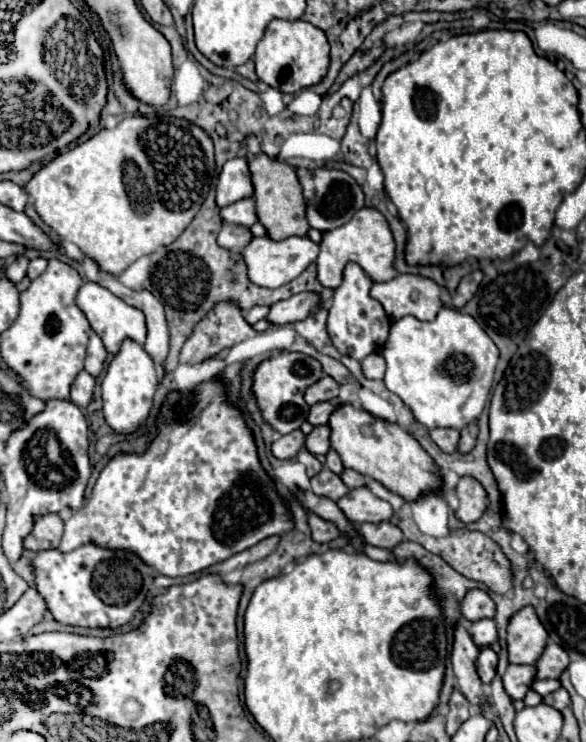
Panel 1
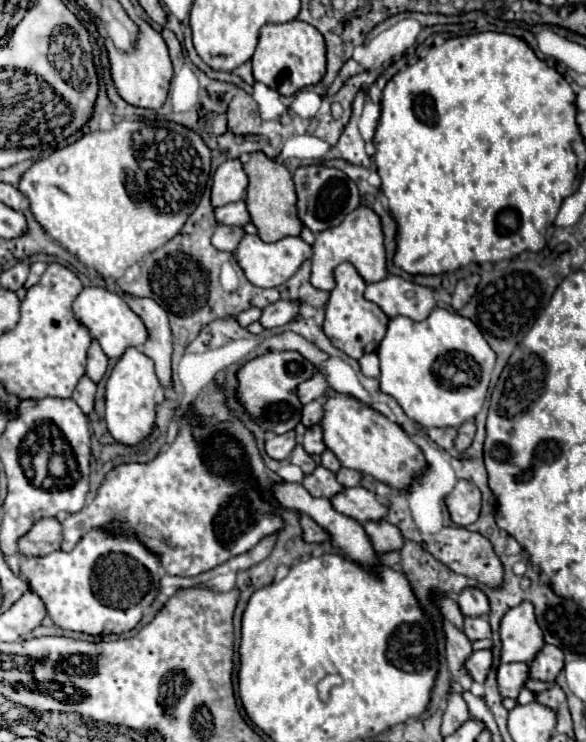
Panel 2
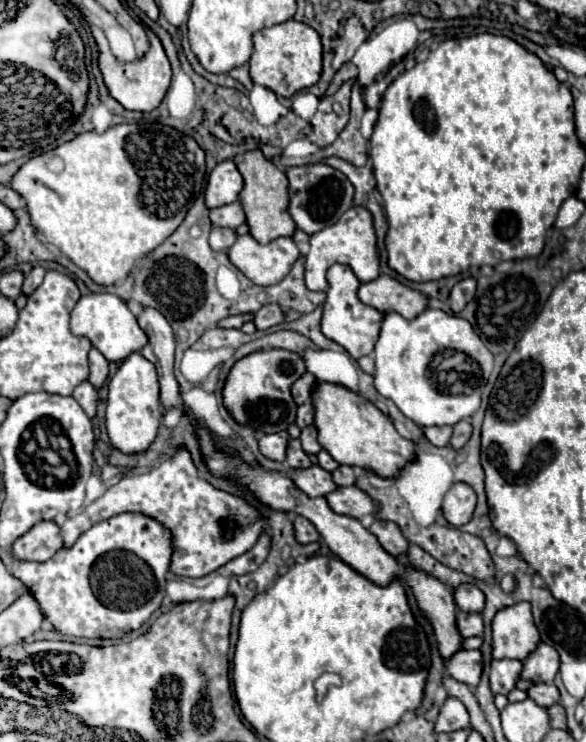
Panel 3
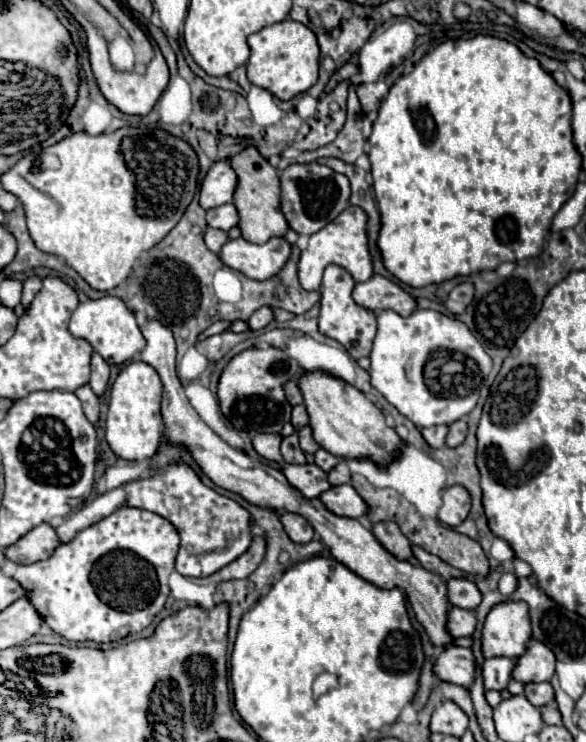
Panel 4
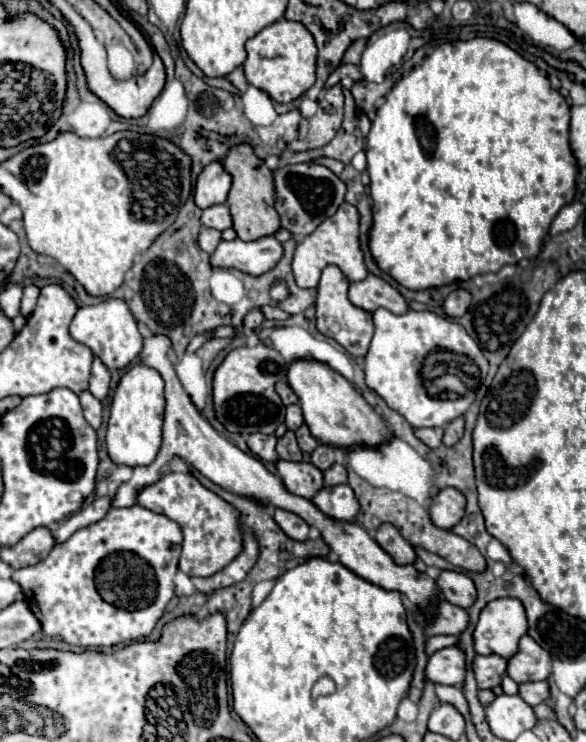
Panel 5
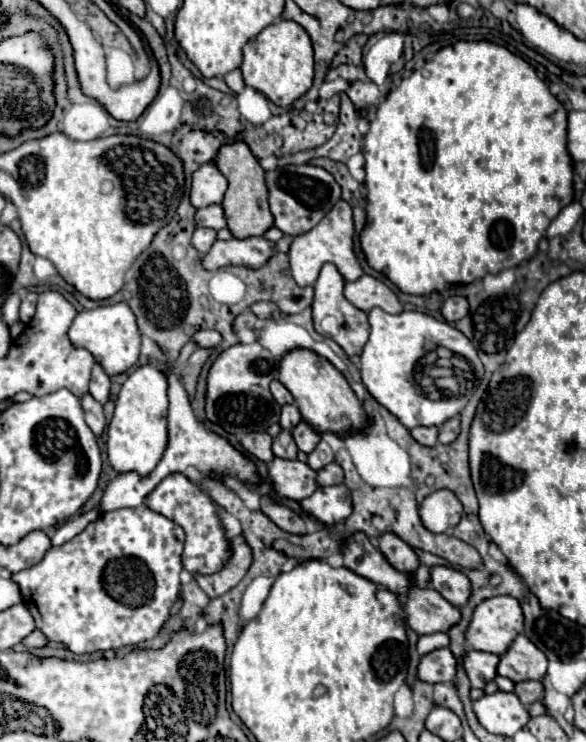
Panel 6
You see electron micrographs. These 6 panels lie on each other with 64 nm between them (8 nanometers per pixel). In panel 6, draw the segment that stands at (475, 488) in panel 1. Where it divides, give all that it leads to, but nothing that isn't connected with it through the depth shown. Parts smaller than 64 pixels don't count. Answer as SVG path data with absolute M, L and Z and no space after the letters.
M436 490L420 504L420 518L432 532L446 532L460 522L462 502L452 490Z

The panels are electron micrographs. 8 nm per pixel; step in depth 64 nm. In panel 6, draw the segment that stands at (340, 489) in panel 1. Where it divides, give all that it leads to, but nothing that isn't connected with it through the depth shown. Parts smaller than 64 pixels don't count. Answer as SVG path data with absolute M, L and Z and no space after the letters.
M274 458L268 464L268 478L272 480L272 488L276 488L278 496L292 500L304 500L318 488L316 470L300 460Z

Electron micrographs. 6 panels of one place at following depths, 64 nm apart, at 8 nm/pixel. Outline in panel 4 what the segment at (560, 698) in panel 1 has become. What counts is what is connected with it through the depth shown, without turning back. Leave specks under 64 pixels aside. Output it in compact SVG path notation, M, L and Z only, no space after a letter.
M550 682L526 684L526 686L524 686L524 696L526 696L534 706L546 706L548 702L554 700L554 688L552 688Z

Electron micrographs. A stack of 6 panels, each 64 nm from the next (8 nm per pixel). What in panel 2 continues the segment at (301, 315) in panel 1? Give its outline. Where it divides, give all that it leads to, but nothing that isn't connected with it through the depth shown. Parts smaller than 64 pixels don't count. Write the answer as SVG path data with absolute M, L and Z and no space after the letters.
M278 300L264 308L264 314L260 318L264 328L278 328L288 322L292 322L300 314L300 302L294 300Z

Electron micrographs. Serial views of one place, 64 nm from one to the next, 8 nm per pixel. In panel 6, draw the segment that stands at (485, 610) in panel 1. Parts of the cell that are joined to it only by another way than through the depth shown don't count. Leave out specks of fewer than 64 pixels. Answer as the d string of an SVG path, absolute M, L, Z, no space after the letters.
M436 566L432 570L430 586L440 592L450 604L464 606L472 594L472 586L466 574L448 566Z

